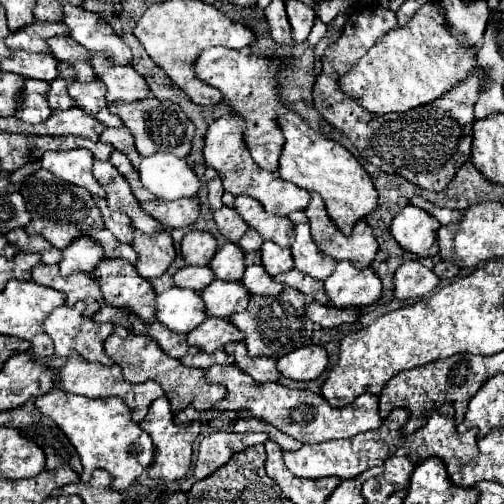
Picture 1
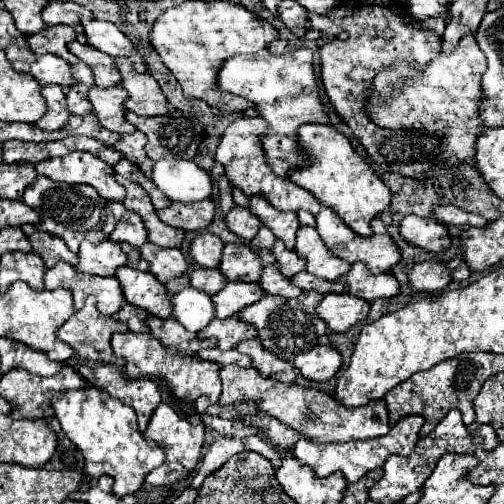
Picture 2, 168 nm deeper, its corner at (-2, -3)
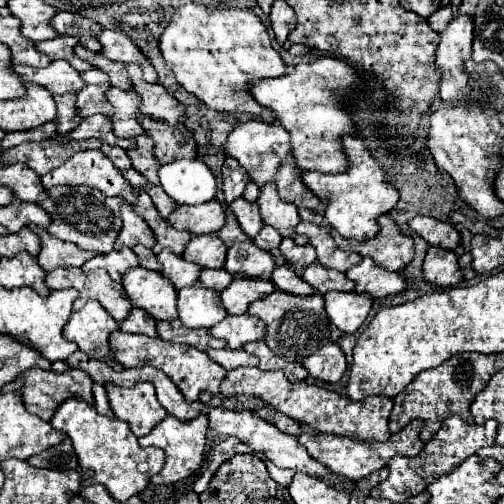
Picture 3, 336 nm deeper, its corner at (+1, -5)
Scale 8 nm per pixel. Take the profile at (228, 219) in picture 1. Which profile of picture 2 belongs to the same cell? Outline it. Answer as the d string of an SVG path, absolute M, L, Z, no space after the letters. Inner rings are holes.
M232 207L226 213L226 227L240 239L250 241L258 229L260 229L260 221L244 207Z

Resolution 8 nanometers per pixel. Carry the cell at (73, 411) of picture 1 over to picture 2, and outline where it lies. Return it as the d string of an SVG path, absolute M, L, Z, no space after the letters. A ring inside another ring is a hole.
M86 387L78 391L66 391L52 399L52 407L62 425L66 437L82 451L86 461L86 475L98 479L102 475L114 477L112 491L118 497L136 493L144 477L164 461L164 453L152 441L146 441L136 427L136 413L132 407L120 403L108 393L96 391L96 387Z

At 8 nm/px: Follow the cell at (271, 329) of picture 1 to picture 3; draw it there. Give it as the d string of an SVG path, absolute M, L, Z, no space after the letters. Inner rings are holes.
M275 291L269 297L255 301L247 313L259 317L267 325L265 343L273 353L277 353L287 361L303 361L305 357L317 353L325 343L329 343L331 321L325 313L323 297L319 293L301 297L285 291Z

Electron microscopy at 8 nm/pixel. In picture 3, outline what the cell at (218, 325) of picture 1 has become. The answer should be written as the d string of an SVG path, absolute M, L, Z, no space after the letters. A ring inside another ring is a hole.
M227 315L221 323L211 327L209 333L217 339L225 339L231 349L243 349L245 343L265 337L265 323L251 315Z

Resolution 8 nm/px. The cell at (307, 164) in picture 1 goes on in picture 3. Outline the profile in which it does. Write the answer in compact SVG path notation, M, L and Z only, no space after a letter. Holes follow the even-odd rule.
M343 137L341 143L343 143L347 159L351 163L347 173L304 172L302 179L315 195L319 195L319 197L329 195L327 209L325 209L325 219L335 231L341 233L341 237L355 239L355 241L365 241L365 239L371 239L373 235L379 233L377 217L389 213L397 205L399 191L385 179L385 171L373 159L373 155L369 153L363 139Z

